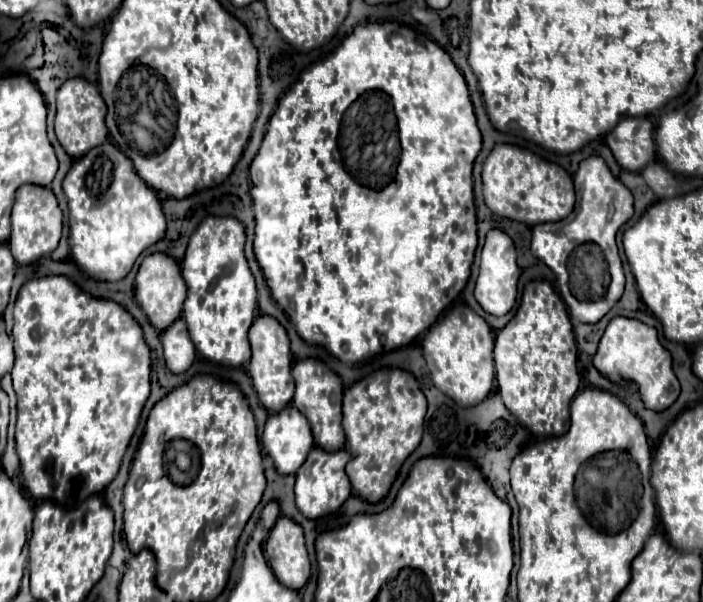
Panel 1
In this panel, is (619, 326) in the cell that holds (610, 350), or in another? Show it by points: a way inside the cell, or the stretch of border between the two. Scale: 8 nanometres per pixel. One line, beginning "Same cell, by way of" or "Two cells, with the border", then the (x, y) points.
Same cell, by way of (615, 339)

